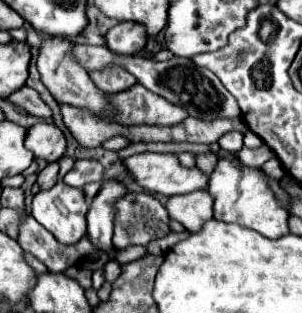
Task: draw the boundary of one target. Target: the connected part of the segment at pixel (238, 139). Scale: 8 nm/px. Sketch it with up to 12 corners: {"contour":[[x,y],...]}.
{"contour":[[225,133],[219,147],[229,153],[237,153],[243,147],[243,133]]}

